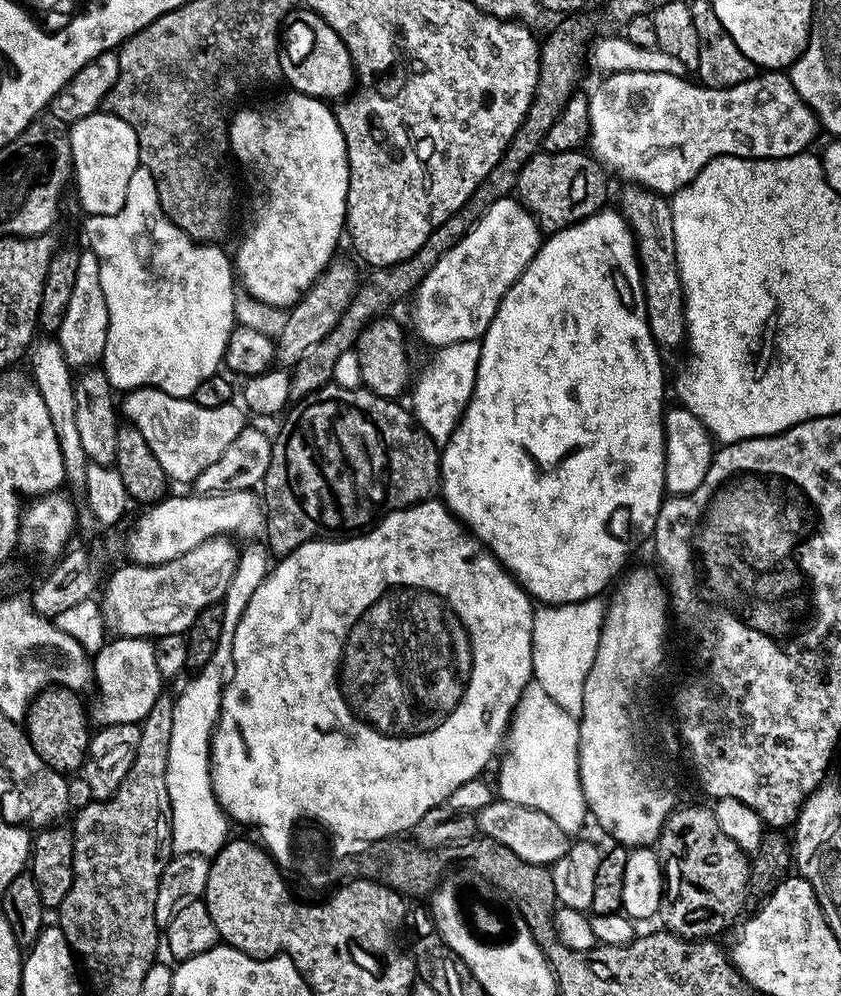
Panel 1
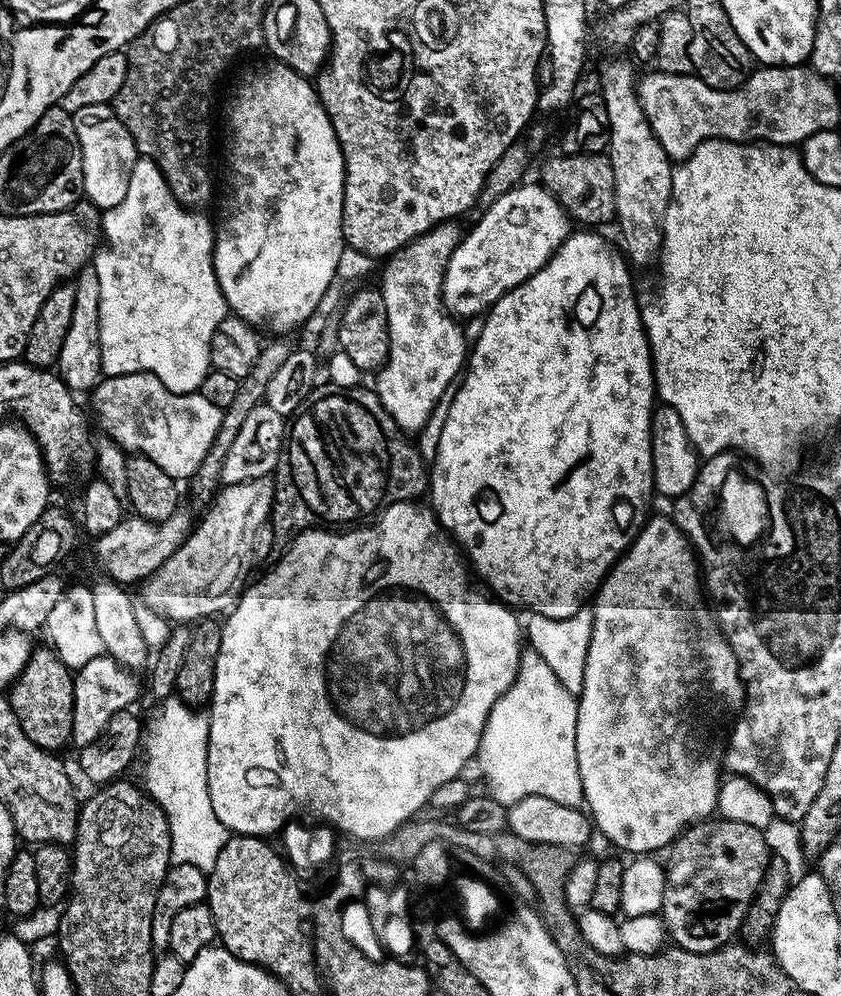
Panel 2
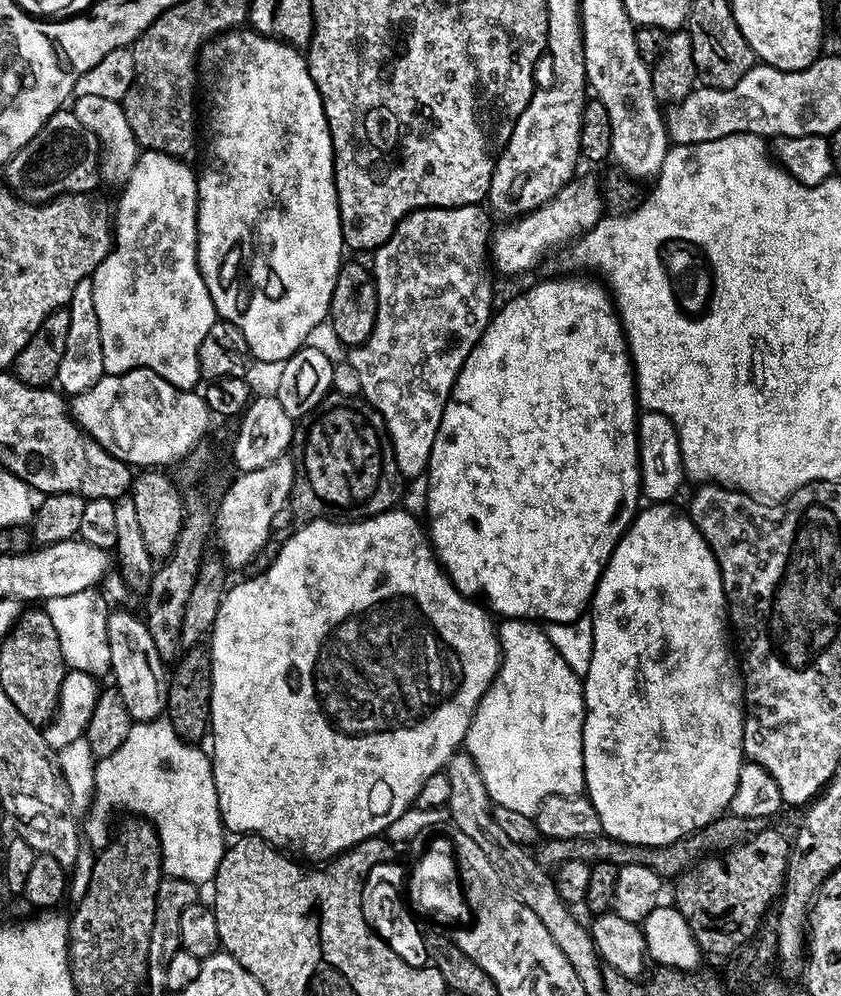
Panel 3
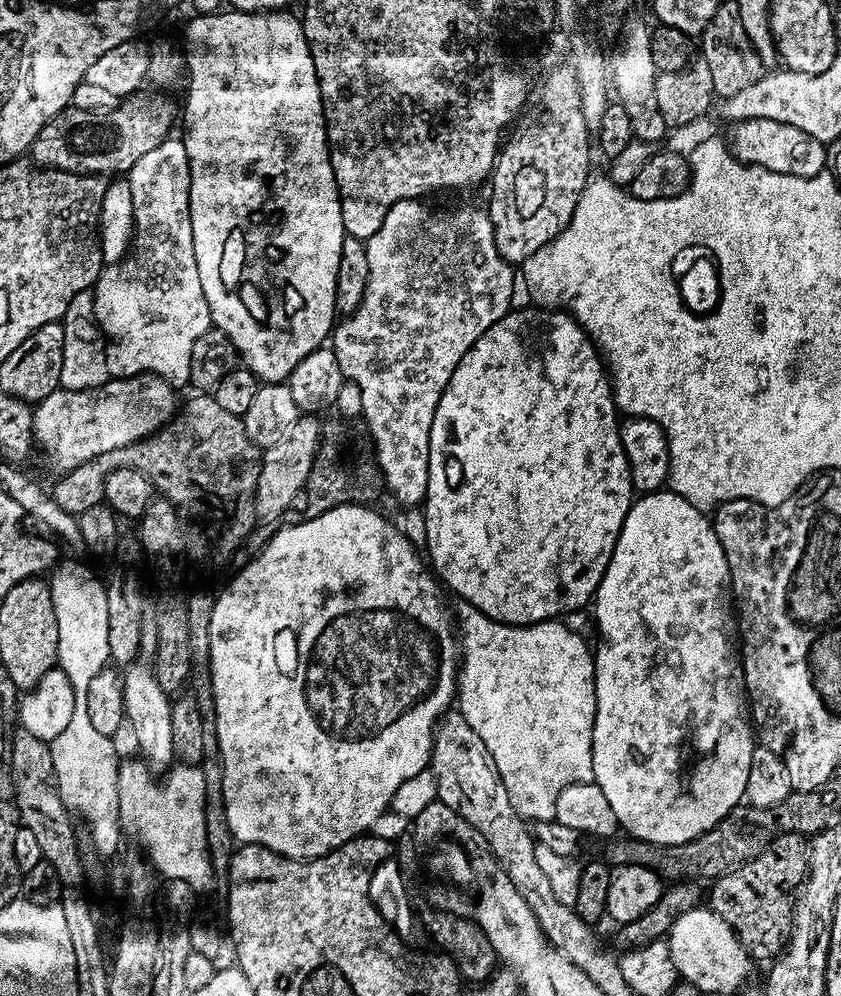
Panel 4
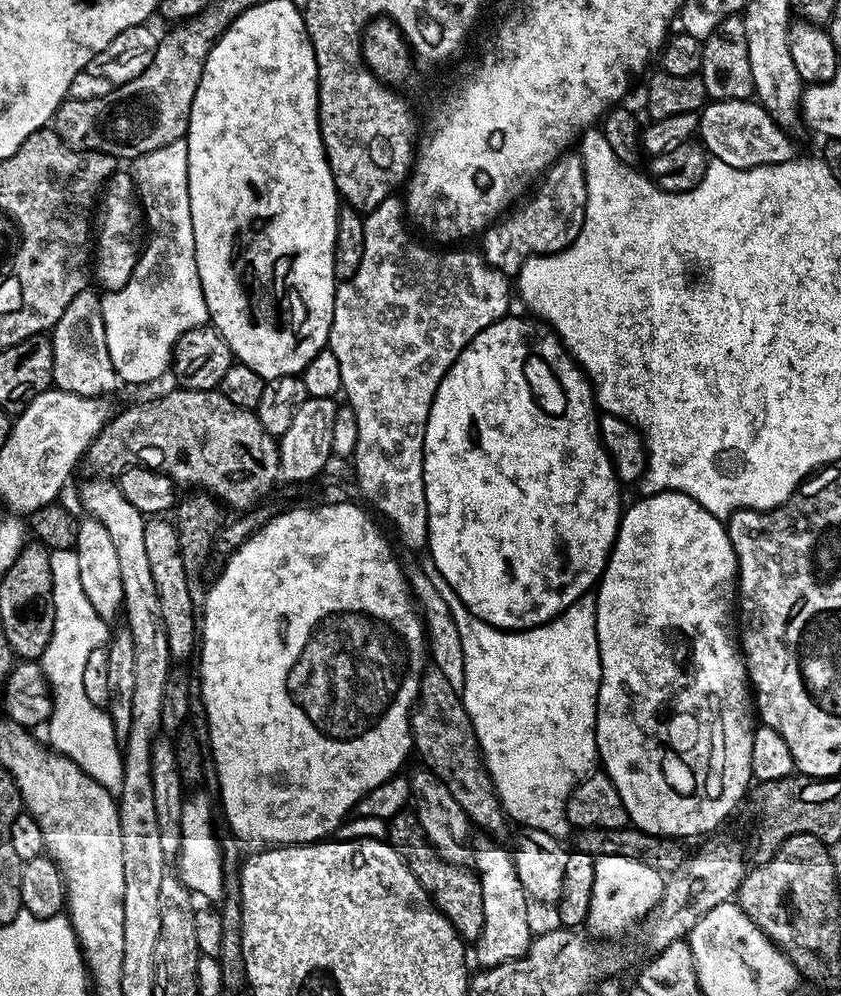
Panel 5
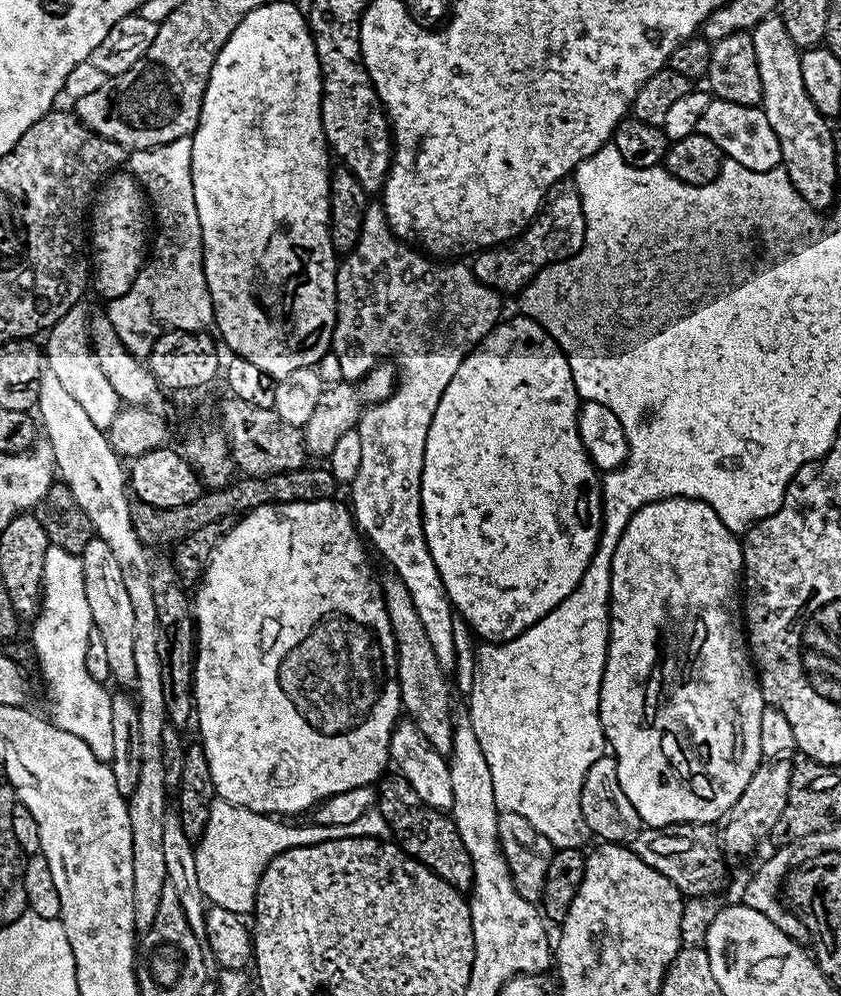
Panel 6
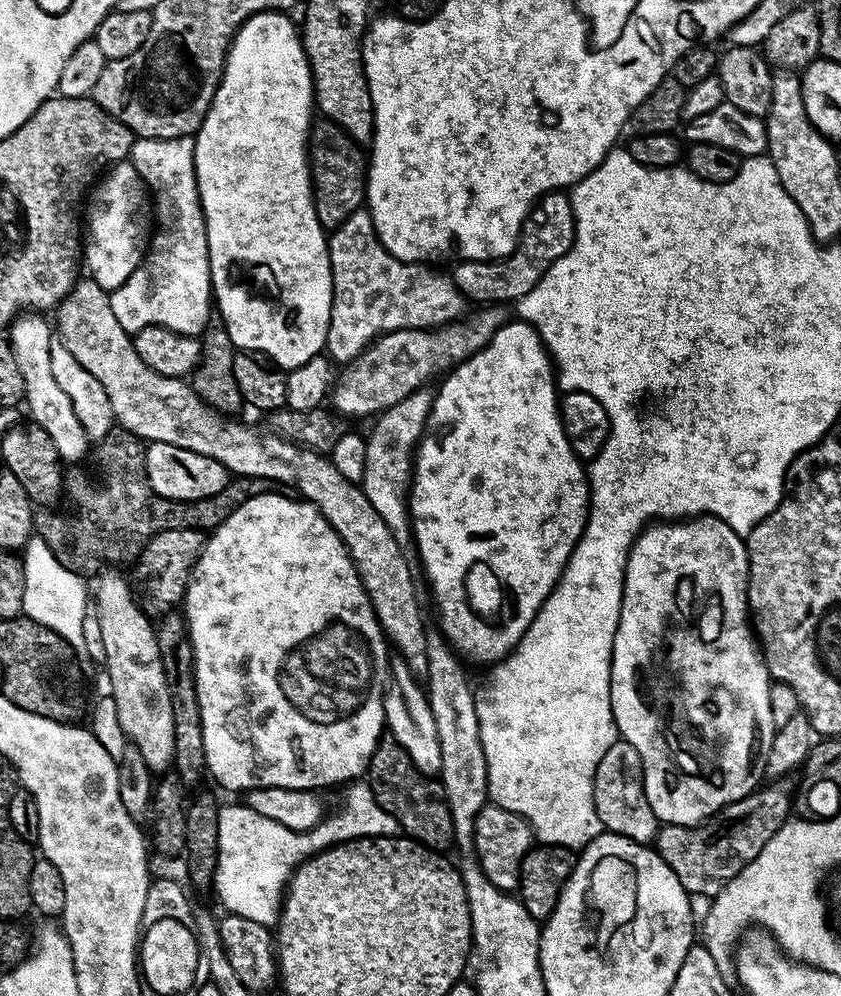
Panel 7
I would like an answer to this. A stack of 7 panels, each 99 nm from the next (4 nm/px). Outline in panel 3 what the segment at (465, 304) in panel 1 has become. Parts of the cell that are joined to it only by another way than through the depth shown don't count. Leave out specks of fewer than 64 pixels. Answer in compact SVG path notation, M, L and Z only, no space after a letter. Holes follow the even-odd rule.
M582 176L573 178L566 186L562 186L562 190L558 190L558 194L550 198L550 202L505 223L508 224L505 228L495 229L490 241L490 260L491 263L492 260L496 263L498 271L505 272L508 276L528 272L551 248L564 243L567 245L600 221L606 212L601 181L596 181L592 176Z

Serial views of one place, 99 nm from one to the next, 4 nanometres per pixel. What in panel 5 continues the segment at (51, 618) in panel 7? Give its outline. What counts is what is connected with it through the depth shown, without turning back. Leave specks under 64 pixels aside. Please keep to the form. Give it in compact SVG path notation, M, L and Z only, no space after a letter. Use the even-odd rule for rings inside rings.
M54 548L51 554L54 630L38 661L44 670L45 680L52 687L52 717L46 725L47 743L51 751L73 760L90 778L94 778L94 782L116 794L124 777L122 744L116 739L116 731L107 711L101 705L90 702L90 698L86 698L86 686L82 686L82 673L86 671L90 654L109 643L110 624L97 614L94 606L90 606L90 598L86 598L86 590L82 590L76 551Z

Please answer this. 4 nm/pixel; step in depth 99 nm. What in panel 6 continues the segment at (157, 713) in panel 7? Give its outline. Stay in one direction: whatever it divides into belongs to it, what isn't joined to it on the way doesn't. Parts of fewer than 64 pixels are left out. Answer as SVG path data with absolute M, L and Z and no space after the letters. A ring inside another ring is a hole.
M92 538L85 543L84 551L79 553L82 562L82 578L86 586L86 602L90 606L94 630L102 634L102 642L106 645L106 655L112 671L111 679L117 680L117 685L132 686L136 682L136 667L134 666L134 610L122 583L122 574L118 561L98 538Z

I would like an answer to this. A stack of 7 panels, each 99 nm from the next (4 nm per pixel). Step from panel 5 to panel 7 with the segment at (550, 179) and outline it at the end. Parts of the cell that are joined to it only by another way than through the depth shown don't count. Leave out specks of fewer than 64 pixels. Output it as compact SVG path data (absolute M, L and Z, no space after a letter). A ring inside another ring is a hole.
M557 190L536 201L520 234L516 249L503 260L466 260L455 265L450 275L453 282L460 287L465 301L477 300L480 306L500 306L503 300L519 301L521 296L530 294L534 286L570 250L574 242L576 223L572 213L572 202L569 193Z

